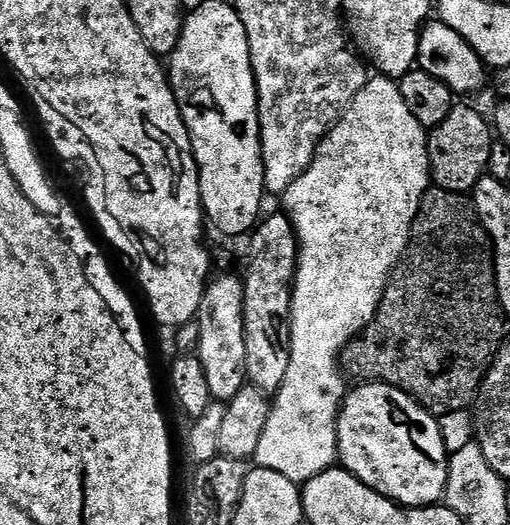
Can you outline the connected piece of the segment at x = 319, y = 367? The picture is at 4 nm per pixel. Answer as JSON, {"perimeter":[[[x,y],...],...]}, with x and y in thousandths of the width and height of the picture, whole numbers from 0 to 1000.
{"perimeter":[[[747,143],[727,145],[706,173],[706,181],[698,181],[694,194],[678,206],[678,217],[631,263],[604,326],[596,326],[596,333],[588,333],[588,341],[580,341],[580,349],[563,356],[557,370],[557,381],[561,381],[557,404],[576,429],[576,440],[584,448],[584,518],[576,522],[576,568],[569,587],[569,690],[565,691],[565,714],[557,714],[557,730],[535,758],[529,794],[518,813],[508,855],[496,867],[504,891],[549,897],[549,905],[557,905],[557,912],[598,920],[649,891],[663,878],[663,787],[671,779],[671,768],[678,762],[682,747],[680,720],[667,701],[667,682],[673,678],[678,659],[708,638],[741,602],[749,564],[759,543],[765,541],[765,524],[778,509],[780,499],[796,488],[796,467],[804,459],[804,434],[816,417],[835,362],[847,352],[837,267],[839,250],[822,234],[816,219],[808,219],[808,211],[800,211],[800,196],[792,196],[792,181],[784,181],[778,152]]]}

